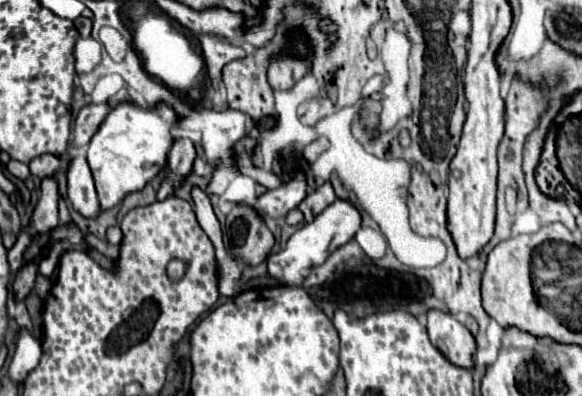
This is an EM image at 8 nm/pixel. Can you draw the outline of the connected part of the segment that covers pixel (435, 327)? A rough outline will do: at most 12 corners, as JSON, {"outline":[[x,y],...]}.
{"outline":[[427,311],[431,343],[471,369],[475,339],[451,313]]}

